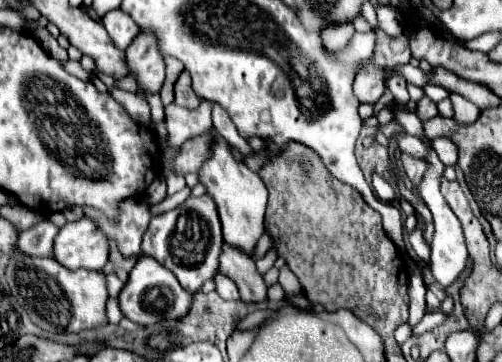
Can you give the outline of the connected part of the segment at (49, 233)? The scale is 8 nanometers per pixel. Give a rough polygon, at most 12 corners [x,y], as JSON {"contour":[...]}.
{"contour":[[41,221],[19,235],[17,249],[49,257],[59,229]]}

